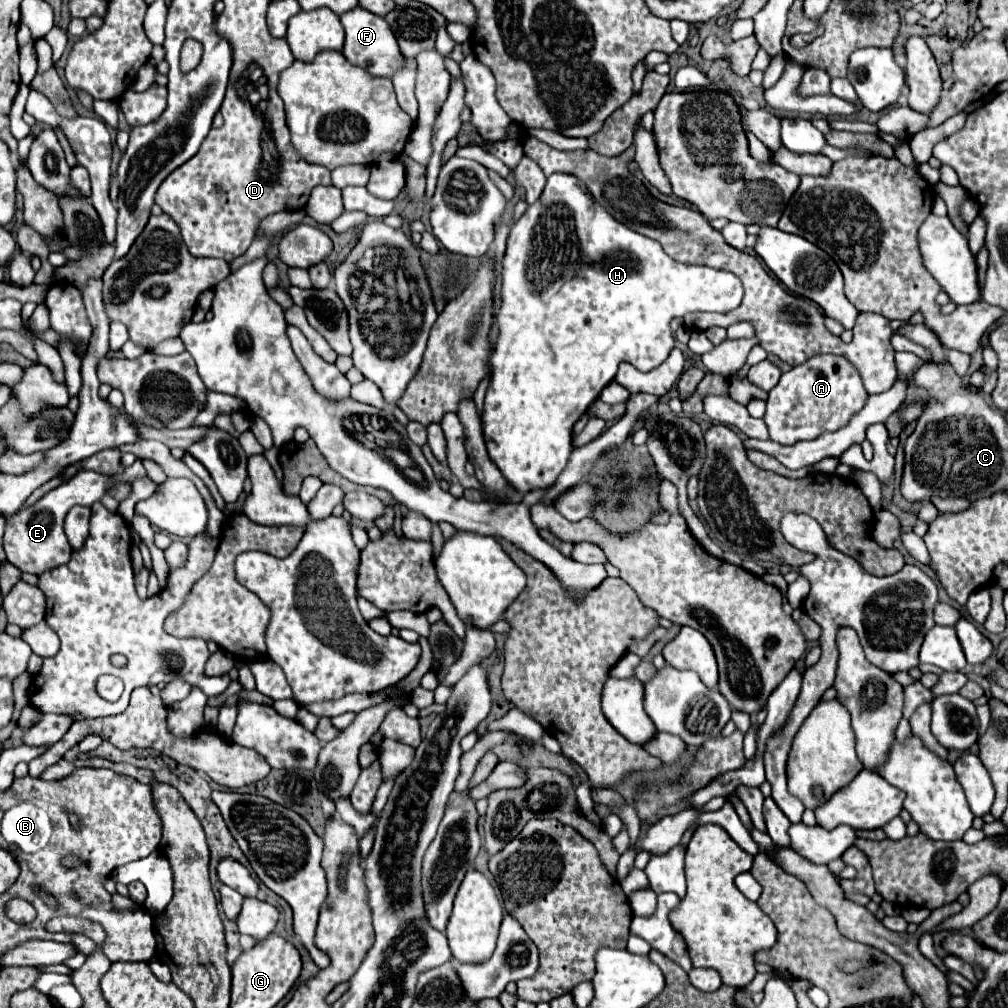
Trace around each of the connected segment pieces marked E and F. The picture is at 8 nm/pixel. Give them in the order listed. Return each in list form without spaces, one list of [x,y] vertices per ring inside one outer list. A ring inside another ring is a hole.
[[[80,470],[68,482],[44,494],[36,504],[22,508],[14,516],[8,516],[4,528],[6,560],[16,568],[20,568],[22,572],[30,572],[30,574],[42,574],[60,564],[66,564],[70,560],[72,548],[64,534],[64,516],[76,504],[92,506],[104,494],[108,494],[108,488],[112,488],[112,484],[114,484],[114,476],[96,474],[92,470]]]
[[[358,6],[350,12],[344,12],[340,16],[340,22],[342,22],[344,32],[346,32],[346,42],[344,42],[342,54],[346,56],[348,62],[372,72],[374,76],[392,76],[402,66],[404,58],[398,50],[396,38],[392,34],[392,30],[388,28],[388,24],[384,22],[384,18],[380,18],[380,16]]]

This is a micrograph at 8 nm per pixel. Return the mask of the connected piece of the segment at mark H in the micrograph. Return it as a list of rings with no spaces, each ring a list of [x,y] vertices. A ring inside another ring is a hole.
[[[552,174],[546,182],[546,188],[542,196],[528,206],[528,210],[522,214],[522,218],[512,226],[510,236],[508,236],[508,248],[502,260],[502,288],[500,288],[500,308],[498,308],[498,338],[494,346],[494,354],[490,358],[490,386],[486,392],[486,404],[484,404],[484,416],[482,416],[482,430],[484,430],[484,440],[490,458],[506,476],[508,484],[512,484],[514,490],[518,492],[532,492],[532,490],[544,490],[552,486],[558,478],[558,474],[564,470],[568,456],[572,452],[572,428],[578,422],[578,418],[588,410],[588,406],[600,396],[602,388],[608,386],[618,370],[620,362],[632,362],[638,370],[648,372],[652,368],[658,368],[672,352],[676,346],[674,334],[670,332],[670,320],[674,316],[684,316],[688,312],[730,312],[740,306],[742,300],[742,282],[736,274],[724,272],[724,270],[714,270],[708,266],[688,266],[672,260],[668,254],[664,254],[662,246],[646,238],[628,226],[620,224],[614,220],[600,204],[594,204],[592,196],[584,192],[586,186],[570,176],[570,174]]]

